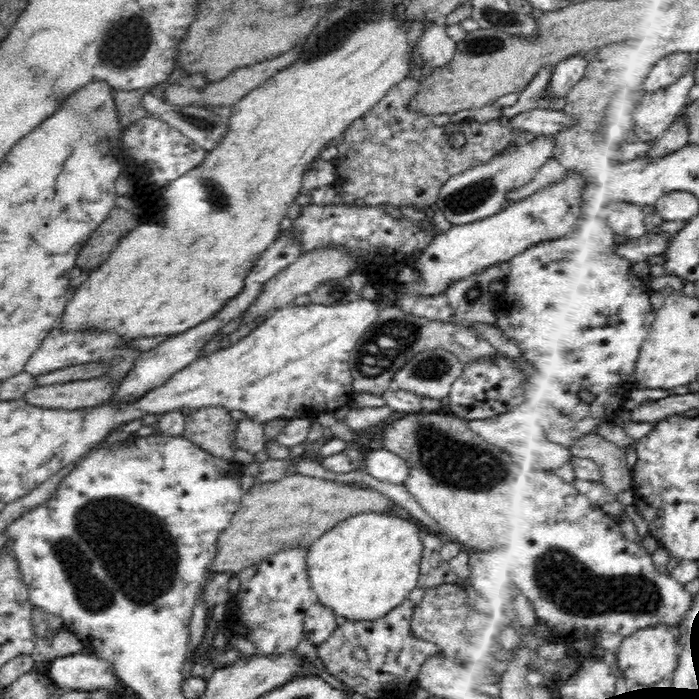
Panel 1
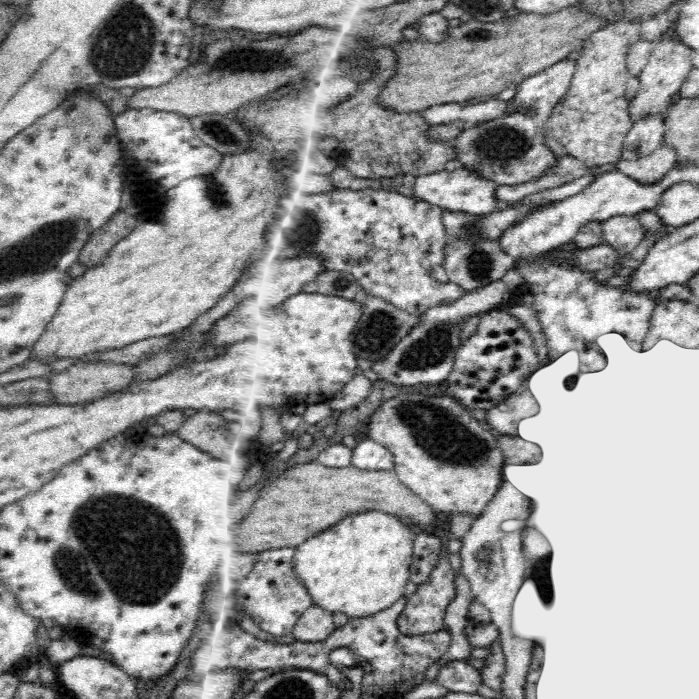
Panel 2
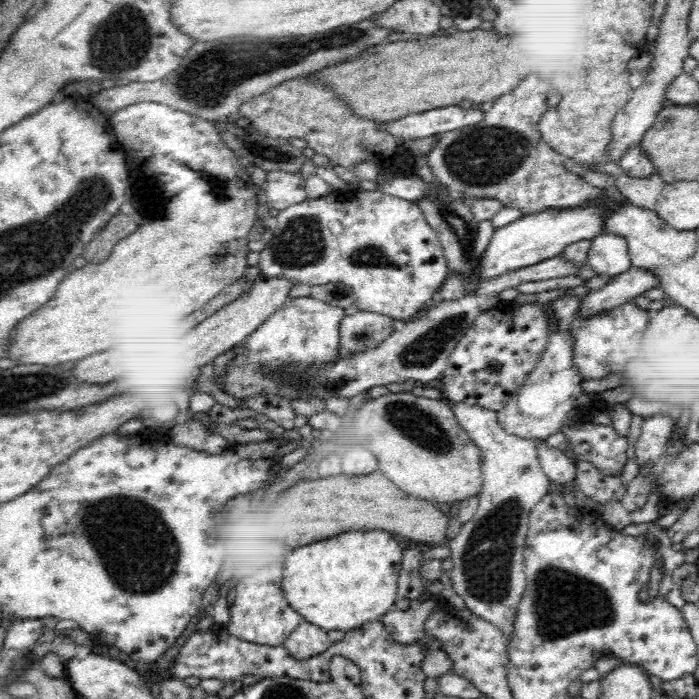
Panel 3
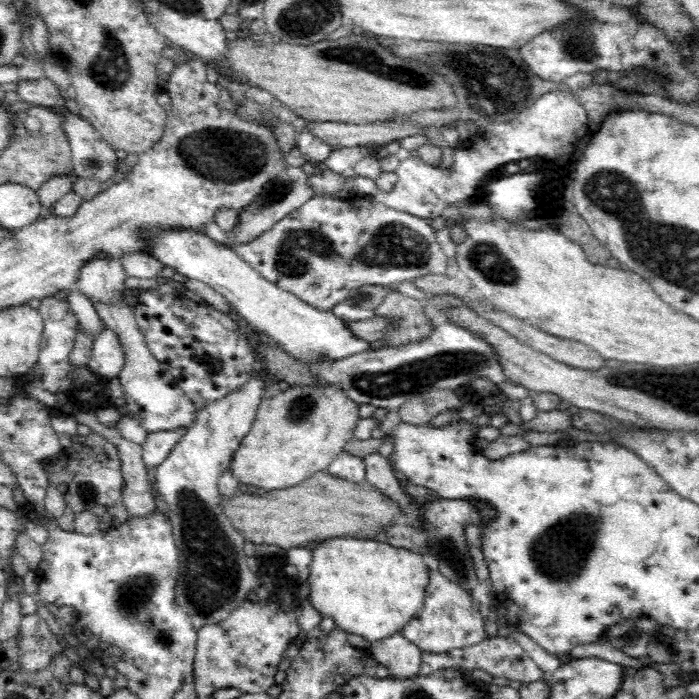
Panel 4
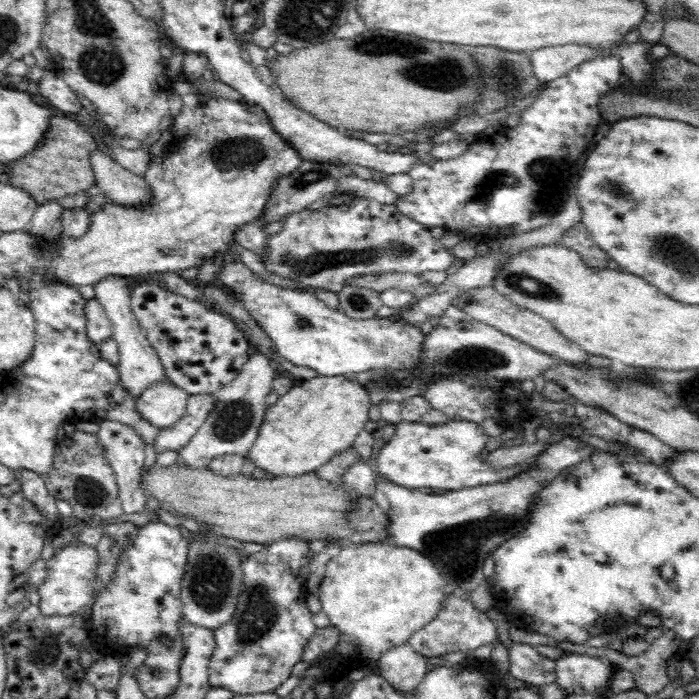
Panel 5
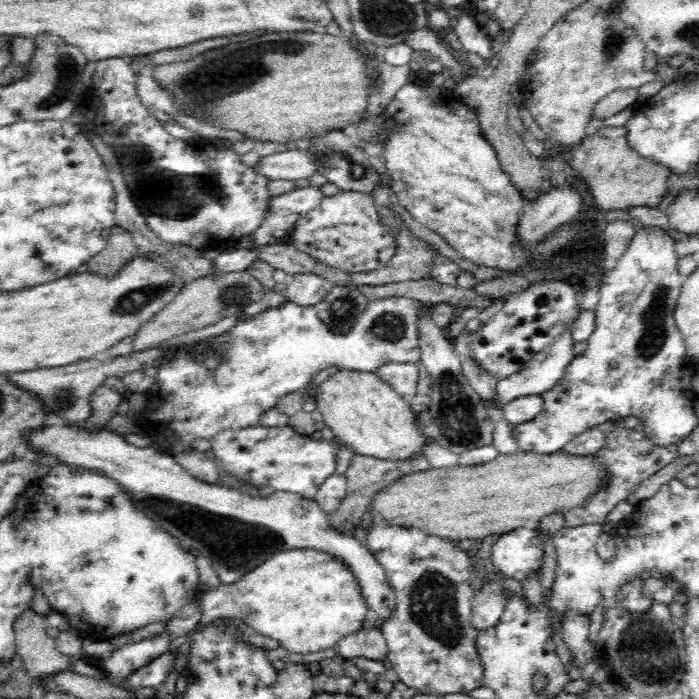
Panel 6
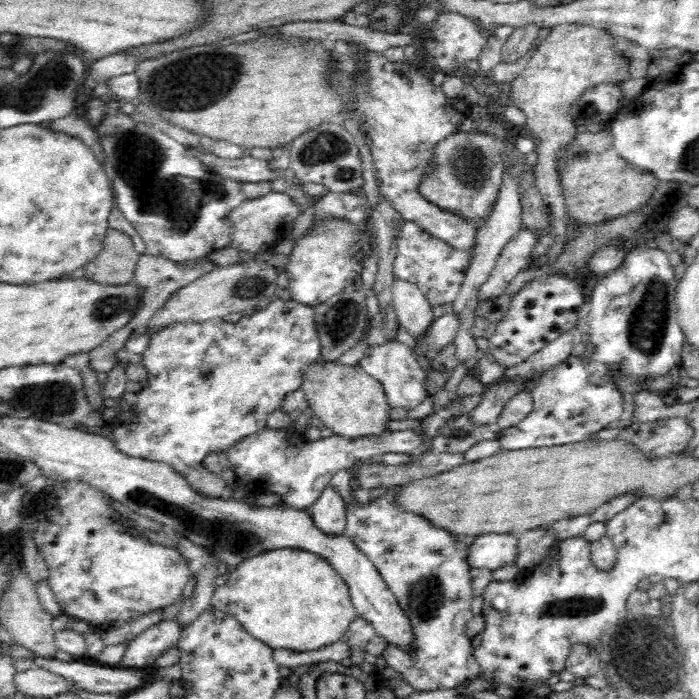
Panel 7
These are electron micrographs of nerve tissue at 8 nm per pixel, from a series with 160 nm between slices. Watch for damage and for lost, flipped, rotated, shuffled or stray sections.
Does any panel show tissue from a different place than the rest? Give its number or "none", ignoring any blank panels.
none

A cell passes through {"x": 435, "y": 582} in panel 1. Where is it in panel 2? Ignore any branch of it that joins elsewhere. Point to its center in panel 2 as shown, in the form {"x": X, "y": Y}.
{"x": 425, "y": 549}

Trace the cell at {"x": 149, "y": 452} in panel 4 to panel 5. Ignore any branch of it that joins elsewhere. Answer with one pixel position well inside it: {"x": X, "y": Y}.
{"x": 173, "y": 438}

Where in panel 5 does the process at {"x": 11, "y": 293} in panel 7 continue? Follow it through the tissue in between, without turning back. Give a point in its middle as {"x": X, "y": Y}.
{"x": 609, "y": 314}

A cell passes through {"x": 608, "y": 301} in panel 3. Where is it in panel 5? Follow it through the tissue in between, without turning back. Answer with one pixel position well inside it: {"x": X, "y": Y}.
{"x": 164, "y": 405}

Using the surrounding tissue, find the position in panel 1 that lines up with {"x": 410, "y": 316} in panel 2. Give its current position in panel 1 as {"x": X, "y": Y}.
{"x": 407, "y": 328}

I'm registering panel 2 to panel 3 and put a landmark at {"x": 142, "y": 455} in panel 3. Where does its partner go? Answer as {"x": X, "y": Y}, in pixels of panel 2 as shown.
{"x": 141, "y": 460}

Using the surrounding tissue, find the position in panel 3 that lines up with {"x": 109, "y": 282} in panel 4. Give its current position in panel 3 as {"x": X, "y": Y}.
{"x": 589, "y": 282}

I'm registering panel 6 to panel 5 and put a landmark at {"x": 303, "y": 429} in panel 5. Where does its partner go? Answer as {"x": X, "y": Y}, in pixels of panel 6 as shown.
{"x": 395, "y": 429}

